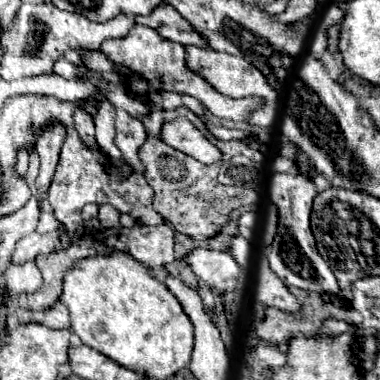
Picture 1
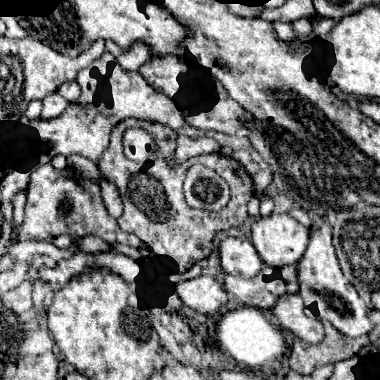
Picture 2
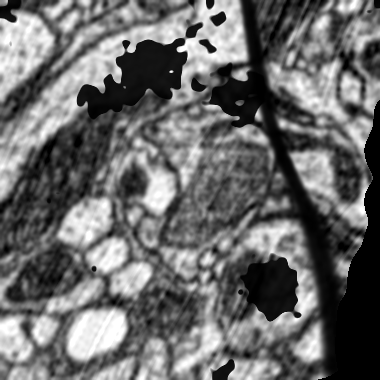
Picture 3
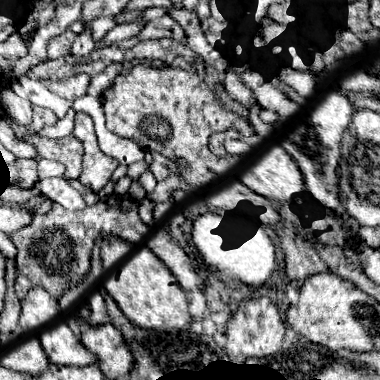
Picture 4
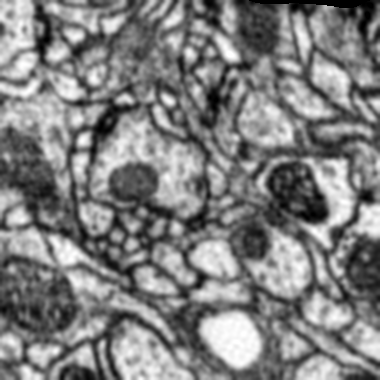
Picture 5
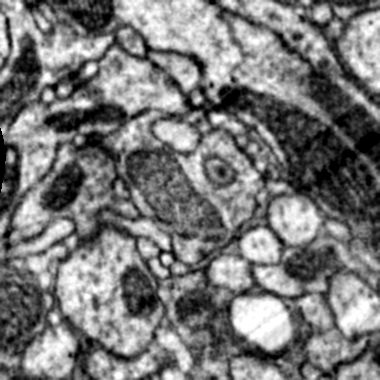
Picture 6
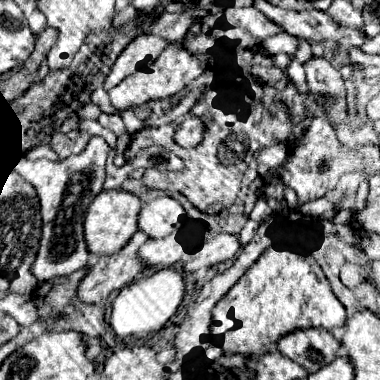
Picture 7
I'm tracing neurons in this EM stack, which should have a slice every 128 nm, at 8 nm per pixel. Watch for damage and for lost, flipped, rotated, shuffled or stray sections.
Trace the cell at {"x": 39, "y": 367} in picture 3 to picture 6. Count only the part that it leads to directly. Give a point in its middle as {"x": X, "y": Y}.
{"x": 324, "y": 351}

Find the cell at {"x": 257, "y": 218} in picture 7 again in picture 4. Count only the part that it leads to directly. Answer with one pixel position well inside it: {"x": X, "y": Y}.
{"x": 146, "y": 179}

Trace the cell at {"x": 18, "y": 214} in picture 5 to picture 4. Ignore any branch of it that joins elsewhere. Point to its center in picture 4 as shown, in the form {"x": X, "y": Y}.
{"x": 49, "y": 169}

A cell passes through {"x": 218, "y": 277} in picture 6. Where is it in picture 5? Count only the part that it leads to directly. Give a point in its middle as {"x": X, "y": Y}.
{"x": 151, "y": 281}

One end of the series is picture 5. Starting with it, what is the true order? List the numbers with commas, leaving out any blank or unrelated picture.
5, 4, 7, 1, 2, 6, 3

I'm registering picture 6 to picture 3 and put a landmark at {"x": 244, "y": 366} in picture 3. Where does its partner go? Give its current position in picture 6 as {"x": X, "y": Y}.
{"x": 132, "y": 354}

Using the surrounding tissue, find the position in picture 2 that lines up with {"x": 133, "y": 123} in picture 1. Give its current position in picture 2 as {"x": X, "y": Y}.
{"x": 102, "y": 135}

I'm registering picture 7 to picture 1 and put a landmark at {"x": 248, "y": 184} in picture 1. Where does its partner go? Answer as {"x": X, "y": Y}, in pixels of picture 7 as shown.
{"x": 155, "y": 171}

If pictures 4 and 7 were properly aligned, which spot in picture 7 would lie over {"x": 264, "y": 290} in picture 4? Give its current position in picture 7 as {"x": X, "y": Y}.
{"x": 131, "y": 339}

